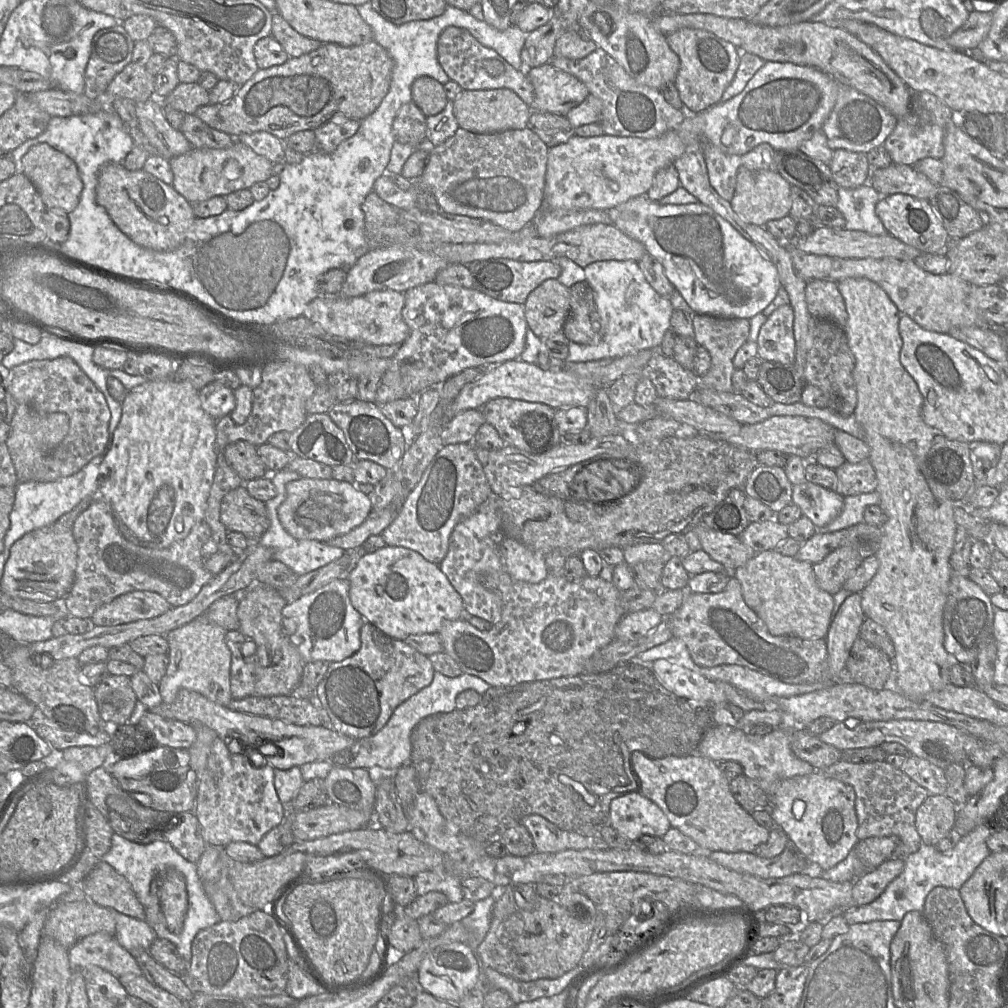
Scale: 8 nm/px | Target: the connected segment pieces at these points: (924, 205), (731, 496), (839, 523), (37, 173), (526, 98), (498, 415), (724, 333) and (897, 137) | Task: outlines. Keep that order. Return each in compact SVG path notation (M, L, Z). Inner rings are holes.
M901 193L892 194L877 203L875 213L887 233L903 243L919 249L922 253L946 255L950 237L929 200Z
M733 488L716 508L706 514L702 524L721 533L739 537L750 524L744 507L746 493Z
M877 491L844 498L841 513L822 532L836 532L864 522L864 511L867 507L879 505L880 495Z
M47 143L32 146L22 158L23 173L38 190L44 204L49 209L72 212L79 203L83 182L76 163L63 152Z
M450 26L440 35L437 43L438 61L449 78L463 90L492 90L507 88L515 92L527 106L534 101L534 89L526 71L515 69L491 48L480 43L467 29Z
M494 398L482 407L487 423L491 424L506 445L531 454L542 454L564 441L564 434L555 419L555 409L539 402L528 402L512 398Z
M693 314L694 339L710 354L711 366L707 373L699 377L700 387L719 392L733 392L732 375L735 370L734 357L740 347L748 341L750 321L745 318L721 318L704 314Z
M912 92L910 114L898 119L883 145L896 164L912 166L923 158L941 159L944 136L953 125L953 111L942 100L930 92Z

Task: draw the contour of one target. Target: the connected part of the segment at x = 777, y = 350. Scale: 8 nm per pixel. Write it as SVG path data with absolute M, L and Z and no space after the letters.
M790 304L774 310L760 328L757 356L763 361L794 365L796 356L794 311Z

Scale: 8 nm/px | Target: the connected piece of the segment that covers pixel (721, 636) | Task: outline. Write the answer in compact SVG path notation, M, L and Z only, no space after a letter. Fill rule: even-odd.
M731 577L724 590L718 593L687 591L681 606L668 620L673 637L685 643L692 660L701 667L740 665L787 684L828 681L826 639L772 635L745 603L741 585L735 577Z

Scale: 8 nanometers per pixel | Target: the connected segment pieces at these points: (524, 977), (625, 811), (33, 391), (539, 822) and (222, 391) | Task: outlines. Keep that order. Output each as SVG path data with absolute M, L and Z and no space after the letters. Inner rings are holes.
M533 884L497 889L489 931L475 950L477 961L525 982L555 979L578 966L590 943L594 923L578 921L557 901L540 896Z
M639 790L611 801L608 824L632 842L644 836L662 838L671 827L662 810Z
M72 358L32 360L13 367L8 392L17 404L27 404L42 413L62 412L70 419L68 434L40 463L32 481L53 482L71 476L103 453L111 412L103 393Z
M536 814L527 815L521 819L520 823L532 836L536 851L555 853L568 848L568 832L544 817Z
M217 381L204 386L199 397L203 410L216 421L230 415L236 406L234 390Z

